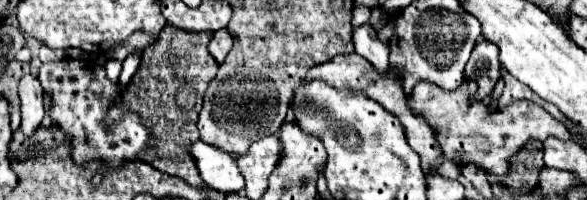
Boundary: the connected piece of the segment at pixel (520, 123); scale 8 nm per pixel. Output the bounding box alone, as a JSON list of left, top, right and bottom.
[406,78,570,176]

